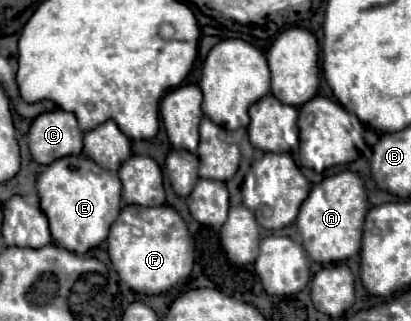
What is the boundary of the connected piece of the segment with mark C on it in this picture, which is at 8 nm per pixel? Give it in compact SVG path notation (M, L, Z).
M53 110L33 120L27 142L35 162L51 164L61 156L77 156L83 150L83 132L73 114Z

